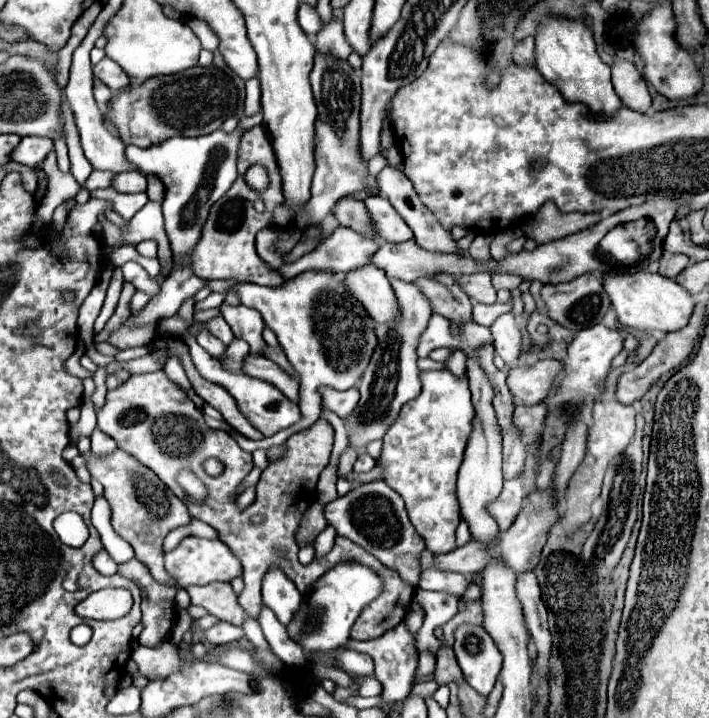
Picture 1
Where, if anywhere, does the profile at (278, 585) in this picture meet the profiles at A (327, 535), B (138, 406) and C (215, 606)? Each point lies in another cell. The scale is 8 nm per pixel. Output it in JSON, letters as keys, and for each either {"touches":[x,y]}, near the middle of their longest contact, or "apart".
{"A":"apart","B":{"touches":[285,576]},"C":"apart"}

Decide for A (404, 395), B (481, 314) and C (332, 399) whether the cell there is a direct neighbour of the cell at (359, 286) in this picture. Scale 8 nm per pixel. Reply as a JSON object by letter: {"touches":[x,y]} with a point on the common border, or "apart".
{"A":{"touches":[397,304]},"B":"apart","C":"apart"}

